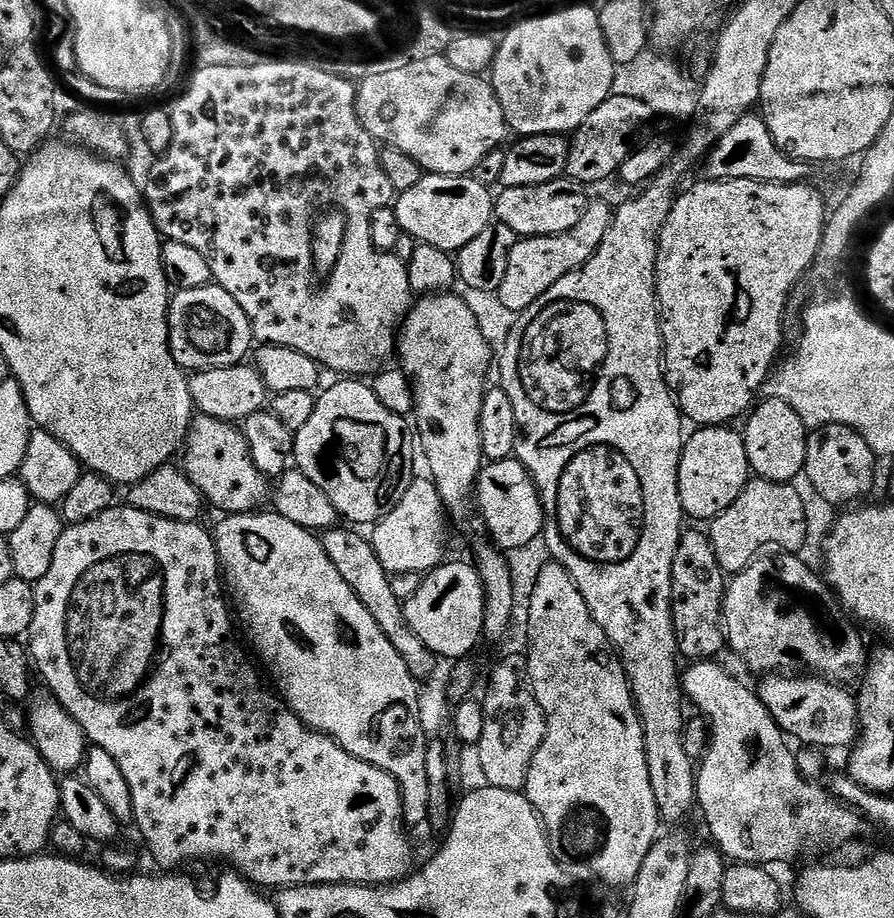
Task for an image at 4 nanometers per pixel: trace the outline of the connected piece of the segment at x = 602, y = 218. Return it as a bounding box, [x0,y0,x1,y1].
[499,199,614,313]

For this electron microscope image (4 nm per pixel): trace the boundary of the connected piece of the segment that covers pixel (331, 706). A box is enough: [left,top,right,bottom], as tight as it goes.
[214,510,430,830]

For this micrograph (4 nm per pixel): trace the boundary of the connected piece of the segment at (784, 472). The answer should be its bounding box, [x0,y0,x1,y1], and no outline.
[742,398,810,484]

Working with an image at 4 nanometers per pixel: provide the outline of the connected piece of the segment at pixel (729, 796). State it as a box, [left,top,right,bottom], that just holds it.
[682,662,862,866]

